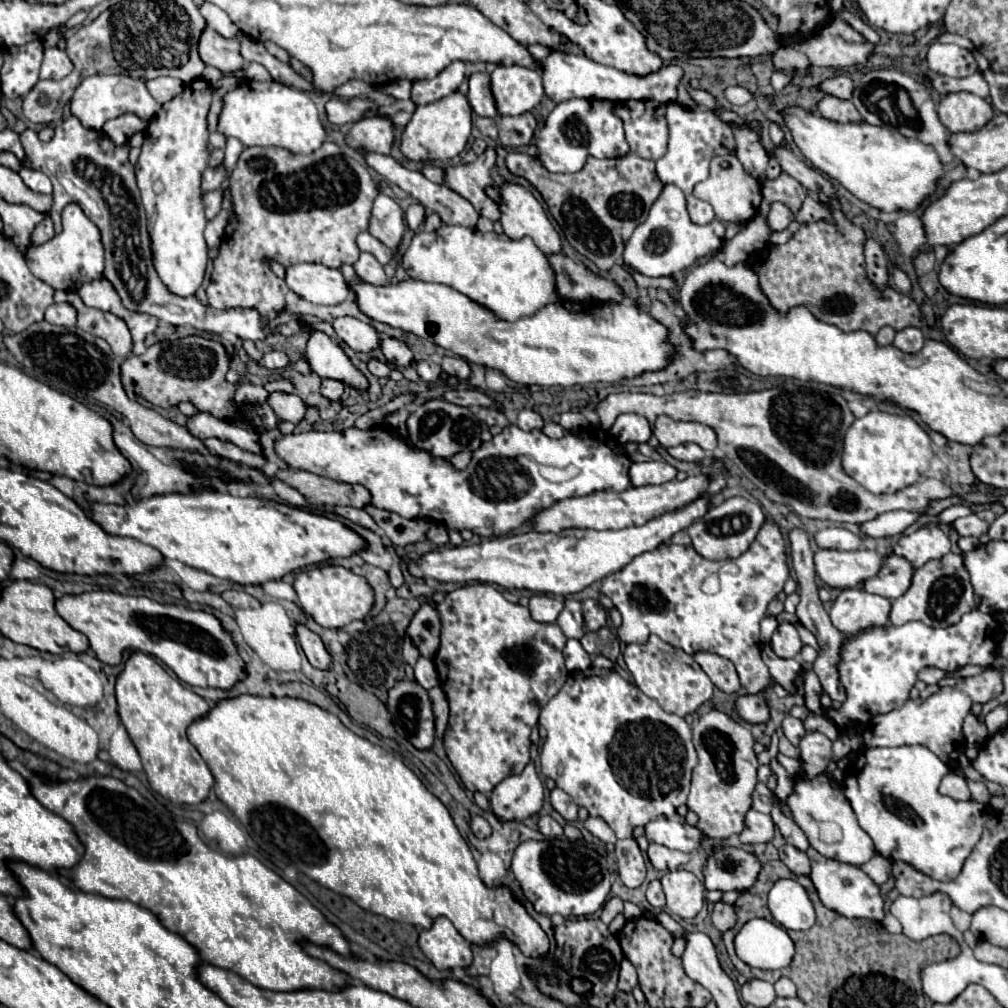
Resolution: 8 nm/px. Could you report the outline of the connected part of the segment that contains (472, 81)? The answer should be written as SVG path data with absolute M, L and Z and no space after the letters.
M477 72L477 74L473 74L473 76L469 78L469 92L467 92L467 98L469 98L471 108L473 108L479 116L491 118L491 120L497 120L497 118L499 118L495 100L493 100L493 94L491 94L491 80L489 80L489 74Z

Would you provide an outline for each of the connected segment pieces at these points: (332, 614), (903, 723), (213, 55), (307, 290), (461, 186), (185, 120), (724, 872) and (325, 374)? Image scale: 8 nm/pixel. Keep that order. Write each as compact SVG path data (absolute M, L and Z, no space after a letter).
M343 566L305 568L295 576L293 588L303 612L307 612L317 624L325 628L341 628L353 620L361 620L373 606L373 590L367 580Z
M987 668L985 672L965 678L961 684L939 688L929 698L907 700L901 708L873 716L869 724L863 728L863 742L865 746L905 746L905 744L921 744L937 754L947 766L955 764L959 754L965 748L965 740L961 736L961 726L965 716L971 712L973 704L987 704L989 700L997 698L1003 692L1003 672L995 668Z
M205 28L205 32L201 34L201 40L199 40L199 56L205 64L215 66L223 72L239 70L245 66L245 60L239 54L241 38L243 38L243 34L229 40L229 38L219 36L211 28Z
M293 264L285 268L289 290L313 304L341 304L349 296L343 274L323 264Z
M487 148L483 156L479 156L471 164L459 164L445 168L445 184L447 188L461 194L465 200L477 208L477 212L493 222L499 220L499 204L487 196L485 188L495 186L491 178L491 170L495 166L495 150Z
M199 78L193 84L187 84L179 96L165 102L145 130L145 142L135 166L147 212L155 270L169 292L181 298L197 292L207 268L207 242L203 238L207 220L201 200L201 174L209 160L207 112L211 98L213 86Z
M721 846L711 852L703 866L705 888L719 892L747 892L757 882L761 862L753 852Z
M311 332L307 342L307 360L321 378L341 380L357 390L367 388L367 378L353 366L341 346L323 332Z

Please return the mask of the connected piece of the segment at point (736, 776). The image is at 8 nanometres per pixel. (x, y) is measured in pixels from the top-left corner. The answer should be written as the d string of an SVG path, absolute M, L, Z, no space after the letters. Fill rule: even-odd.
M713 708L699 716L693 726L693 744L699 754L699 762L693 768L691 794L687 808L699 816L699 828L713 840L725 840L733 834L741 834L745 828L745 814L753 806L753 788L757 786L757 756L753 752L755 738L747 726L733 716Z

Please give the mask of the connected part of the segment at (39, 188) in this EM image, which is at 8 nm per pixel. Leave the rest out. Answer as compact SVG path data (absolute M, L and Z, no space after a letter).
M23 166L19 171L19 175L23 179L25 185L35 192L41 192L41 194L51 194L53 188L51 188L51 180L39 172L39 170L29 170L26 166Z

